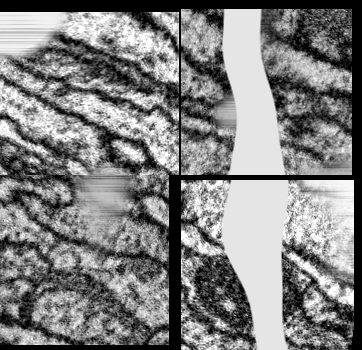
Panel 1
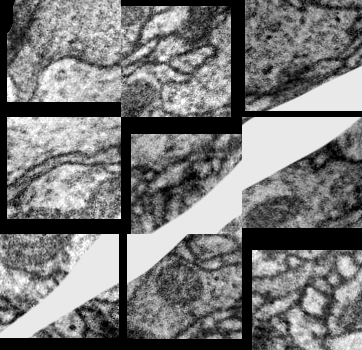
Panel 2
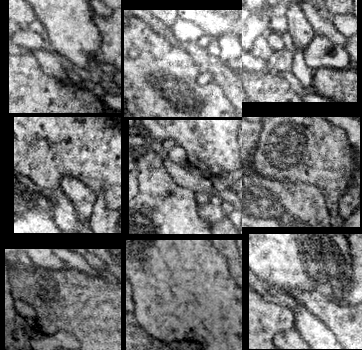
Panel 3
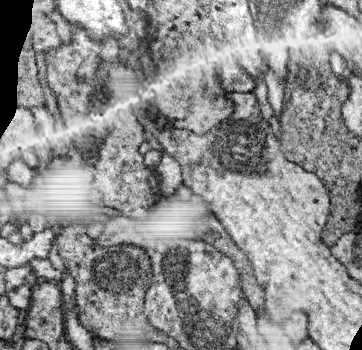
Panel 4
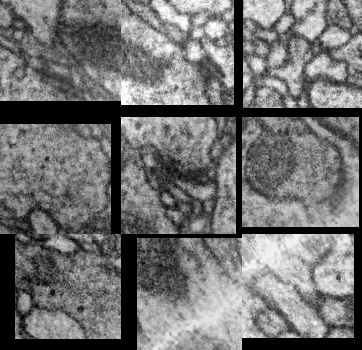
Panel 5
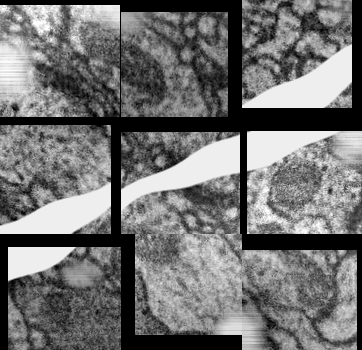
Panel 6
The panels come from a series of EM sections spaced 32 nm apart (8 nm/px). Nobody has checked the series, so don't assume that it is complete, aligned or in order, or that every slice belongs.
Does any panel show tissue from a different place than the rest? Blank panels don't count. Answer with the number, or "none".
1

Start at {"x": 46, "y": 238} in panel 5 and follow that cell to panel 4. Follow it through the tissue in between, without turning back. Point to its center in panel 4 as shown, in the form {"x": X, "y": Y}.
{"x": 276, "y": 96}

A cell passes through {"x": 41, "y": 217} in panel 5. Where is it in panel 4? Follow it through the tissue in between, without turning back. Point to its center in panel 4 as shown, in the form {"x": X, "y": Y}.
{"x": 233, "y": 79}

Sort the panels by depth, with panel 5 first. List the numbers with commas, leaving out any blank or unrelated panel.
5, 6, 4, 3, 2

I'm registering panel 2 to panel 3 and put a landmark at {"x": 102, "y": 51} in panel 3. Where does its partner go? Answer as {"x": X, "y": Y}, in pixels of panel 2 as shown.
{"x": 341, "y": 156}

